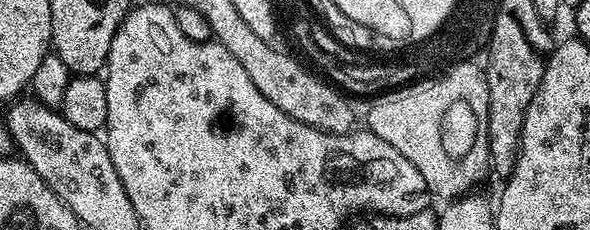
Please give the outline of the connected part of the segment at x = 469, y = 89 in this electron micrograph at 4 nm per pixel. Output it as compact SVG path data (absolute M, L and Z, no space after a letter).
M461 67L443 81L423 78L406 83L380 92L370 102L366 127L377 138L385 138L397 154L409 158L436 197L468 195L489 176L489 104L483 76L475 68Z

